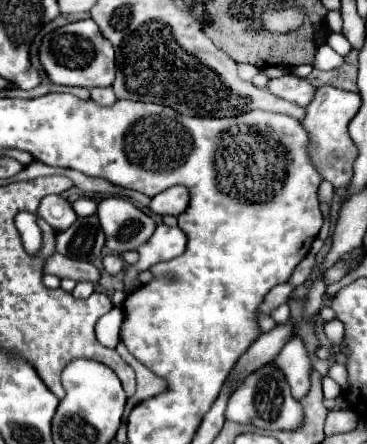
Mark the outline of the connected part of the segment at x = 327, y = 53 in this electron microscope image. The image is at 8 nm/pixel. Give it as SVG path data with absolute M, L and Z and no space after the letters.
M332 48L326 50L318 50L314 56L314 68L318 70L332 70L342 62L342 56L336 54Z

